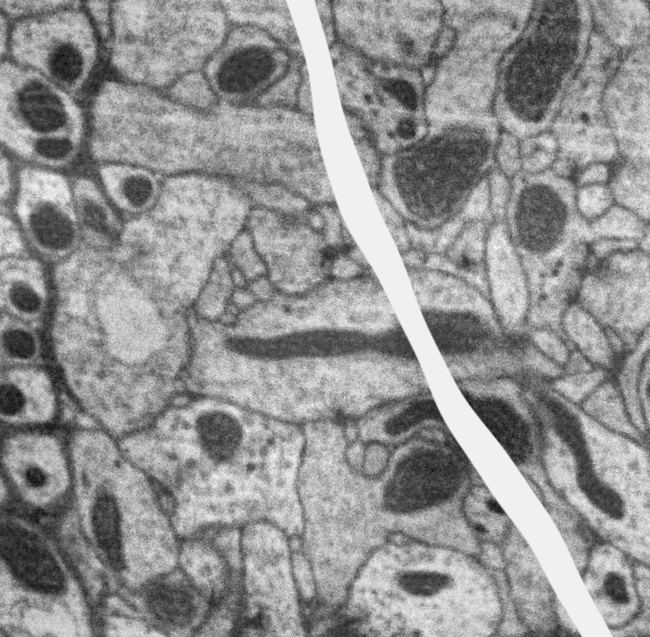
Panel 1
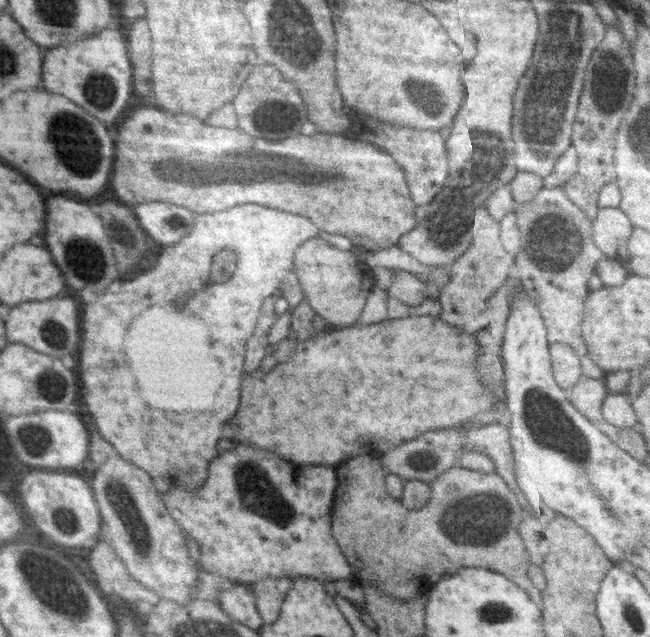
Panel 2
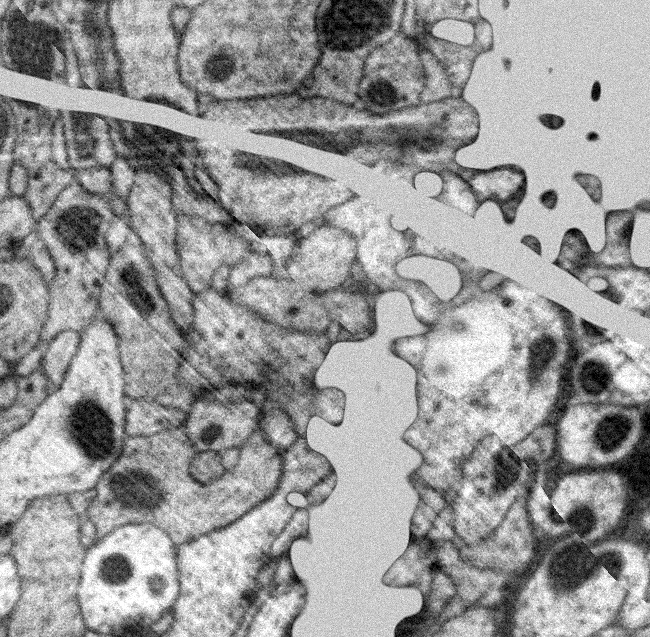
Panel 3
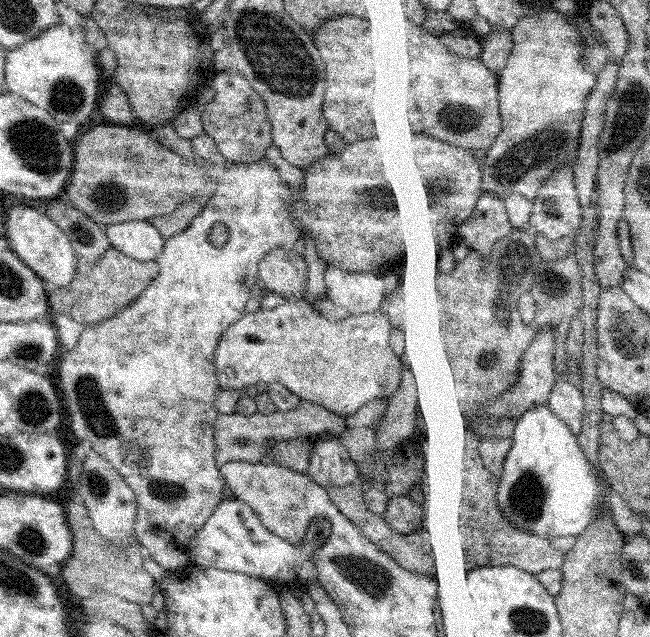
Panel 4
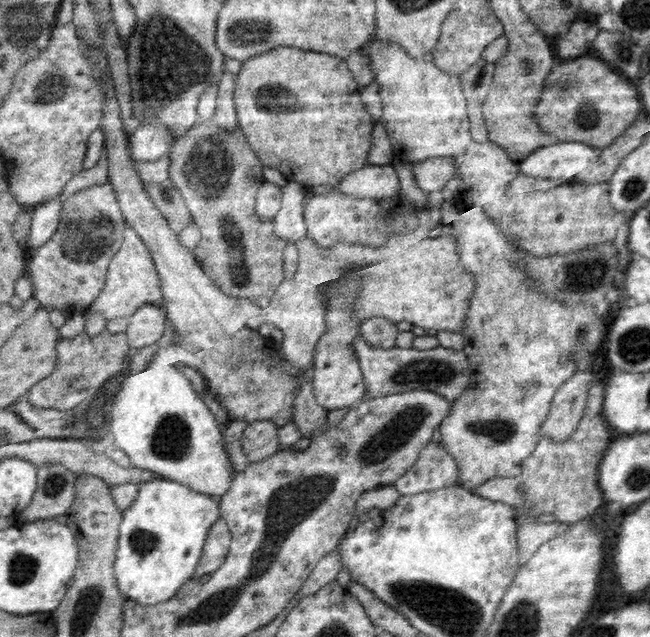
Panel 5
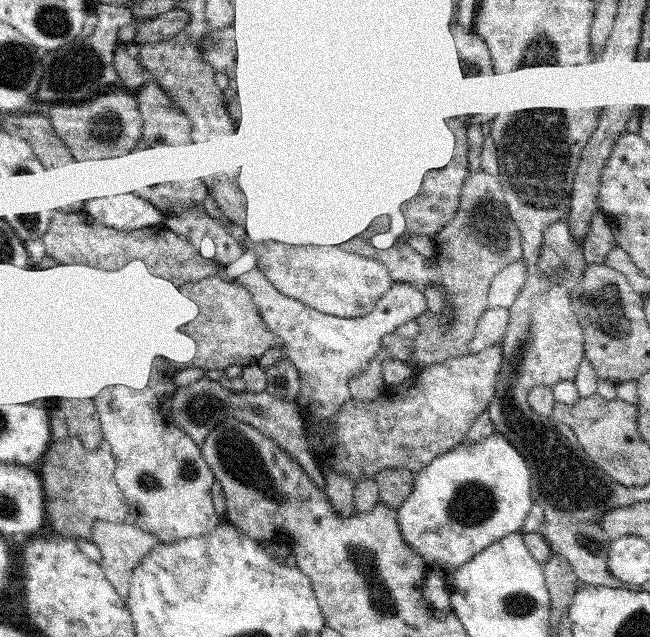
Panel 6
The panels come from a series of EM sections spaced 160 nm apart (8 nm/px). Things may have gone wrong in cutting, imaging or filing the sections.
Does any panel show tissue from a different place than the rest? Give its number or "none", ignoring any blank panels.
none

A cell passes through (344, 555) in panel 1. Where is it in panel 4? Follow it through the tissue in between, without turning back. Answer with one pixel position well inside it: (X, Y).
(479, 535)

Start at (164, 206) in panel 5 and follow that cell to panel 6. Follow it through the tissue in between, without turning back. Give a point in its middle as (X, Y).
(505, 288)

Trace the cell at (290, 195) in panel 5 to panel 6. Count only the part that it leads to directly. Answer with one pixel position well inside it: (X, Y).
(327, 349)

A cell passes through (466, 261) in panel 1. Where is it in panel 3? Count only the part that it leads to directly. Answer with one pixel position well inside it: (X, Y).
(149, 204)

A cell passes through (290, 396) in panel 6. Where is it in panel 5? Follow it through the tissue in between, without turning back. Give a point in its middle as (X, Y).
(380, 333)

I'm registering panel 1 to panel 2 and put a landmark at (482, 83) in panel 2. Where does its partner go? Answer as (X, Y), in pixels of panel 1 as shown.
(469, 59)

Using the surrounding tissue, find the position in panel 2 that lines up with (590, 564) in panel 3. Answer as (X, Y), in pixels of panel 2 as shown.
(20, 567)

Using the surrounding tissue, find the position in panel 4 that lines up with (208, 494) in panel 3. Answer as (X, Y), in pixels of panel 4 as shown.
(406, 543)

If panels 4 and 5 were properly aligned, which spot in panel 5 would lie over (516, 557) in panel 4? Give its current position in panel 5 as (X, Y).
(165, 481)

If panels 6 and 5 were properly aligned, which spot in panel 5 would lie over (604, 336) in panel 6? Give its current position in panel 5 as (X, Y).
(88, 262)

